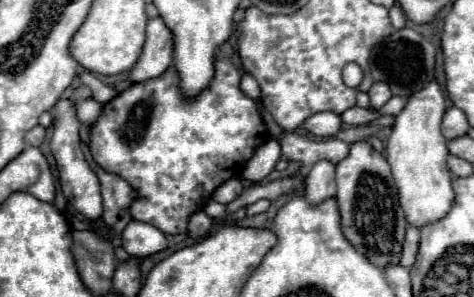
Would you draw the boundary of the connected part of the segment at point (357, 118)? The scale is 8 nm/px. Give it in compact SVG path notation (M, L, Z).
M350 107L350 109L344 111L340 117L342 117L344 123L352 123L352 125L366 125L366 123L378 119L380 113L378 113L378 111L370 111L370 109L362 109L362 107Z

